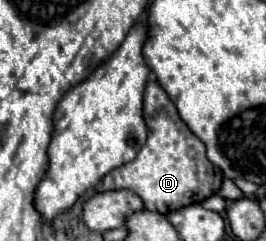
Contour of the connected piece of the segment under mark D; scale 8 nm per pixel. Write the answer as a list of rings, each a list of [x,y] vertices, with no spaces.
[[[148,81],[144,93],[144,119],[148,127],[148,141],[134,161],[116,167],[102,179],[102,189],[132,189],[148,211],[168,215],[176,209],[200,203],[218,193],[222,185],[222,171],[208,161],[204,143],[180,119],[172,99],[158,85]]]

